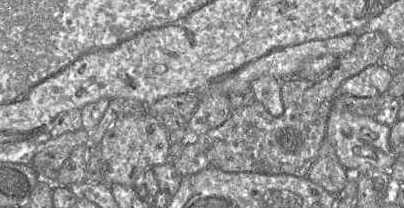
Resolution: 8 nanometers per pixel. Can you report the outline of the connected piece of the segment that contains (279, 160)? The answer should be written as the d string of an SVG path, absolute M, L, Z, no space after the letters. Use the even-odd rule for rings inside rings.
M379 31L365 32L359 35L354 48L336 63L314 79L298 77L281 81L281 98L284 111L280 116L271 115L265 106L255 100L251 104L231 110L226 121L220 126L210 129L195 138L205 151L210 166L225 172L255 172L261 174L290 174L307 177L311 166L316 160L322 141L326 136L326 126L333 100L339 93L341 84L348 78L360 73L370 65L380 63L380 59L388 46L387 37Z

